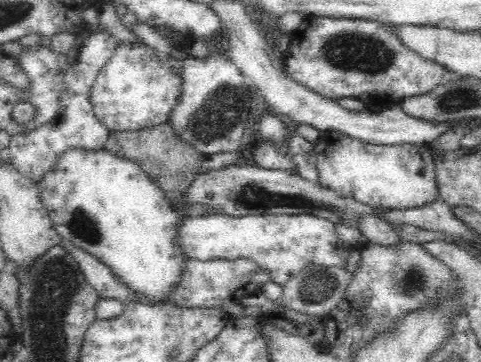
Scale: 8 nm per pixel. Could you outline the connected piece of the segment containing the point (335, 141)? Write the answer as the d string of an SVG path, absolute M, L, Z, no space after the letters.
M323 131L313 150L321 186L351 197L380 215L417 208L442 198L435 174L435 155L429 144L368 144L338 131Z

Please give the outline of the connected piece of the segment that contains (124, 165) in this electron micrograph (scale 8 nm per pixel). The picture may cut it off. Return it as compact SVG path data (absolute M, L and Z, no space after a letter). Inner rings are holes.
M80 147L68 148L66 149L66 152L60 154L58 162L56 162L46 174L42 174L42 176L36 180L36 187L38 187L39 196L41 197L44 207L48 210L50 218L52 218L54 229L60 234L62 241L64 240L72 244L74 248L81 248L82 250L89 252L90 255L95 258L98 258L102 263L110 265L123 280L128 284L131 284L136 290L141 290L142 292L151 294L151 296L155 296L153 298L155 302L165 302L162 297L158 296L160 296L160 294L166 294L166 288L168 288L170 284L174 284L174 280L178 280L180 269L183 268L183 262L186 260L184 256L179 255L178 248L174 247L175 233L186 215L181 212L181 208L176 209L172 202L166 200L160 187L158 187L158 185L148 177L135 162L132 162L126 157L118 156L113 152L106 150L105 147L100 149Z

